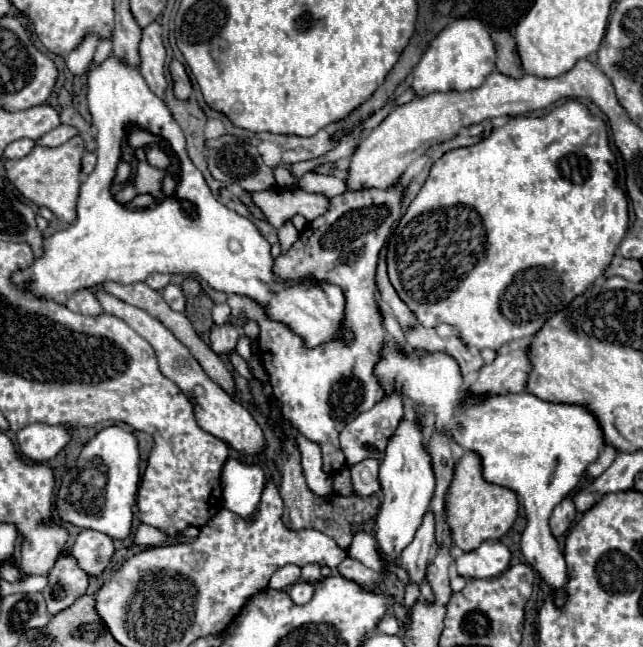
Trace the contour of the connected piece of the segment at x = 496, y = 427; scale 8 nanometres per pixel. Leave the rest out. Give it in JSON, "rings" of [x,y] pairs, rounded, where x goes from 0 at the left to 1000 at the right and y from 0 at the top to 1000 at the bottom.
{"rings":[[[600,529],[594,535],[594,553],[582,566],[582,581],[600,612],[619,606],[625,618],[638,615],[650,649],[666,637],[675,637],[678,668],[697,671],[709,686],[747,705],[756,745],[806,764],[821,801],[821,813],[809,835],[812,856],[858,909],[862,937],[874,940],[880,934],[877,906],[883,887],[852,804],[862,782],[890,764],[914,717],[930,708],[930,699],[939,689],[930,649],[905,628],[846,621],[824,606],[737,612],[722,603],[712,560],[691,544],[659,544],[650,538],[625,544]]]}

